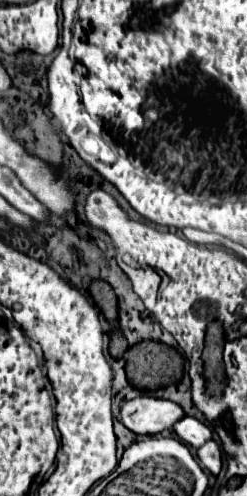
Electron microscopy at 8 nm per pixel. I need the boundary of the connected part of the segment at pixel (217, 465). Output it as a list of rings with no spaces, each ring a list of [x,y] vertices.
[[[207,441],[197,449],[197,457],[205,469],[209,469],[213,475],[221,471],[221,449],[215,441]]]

